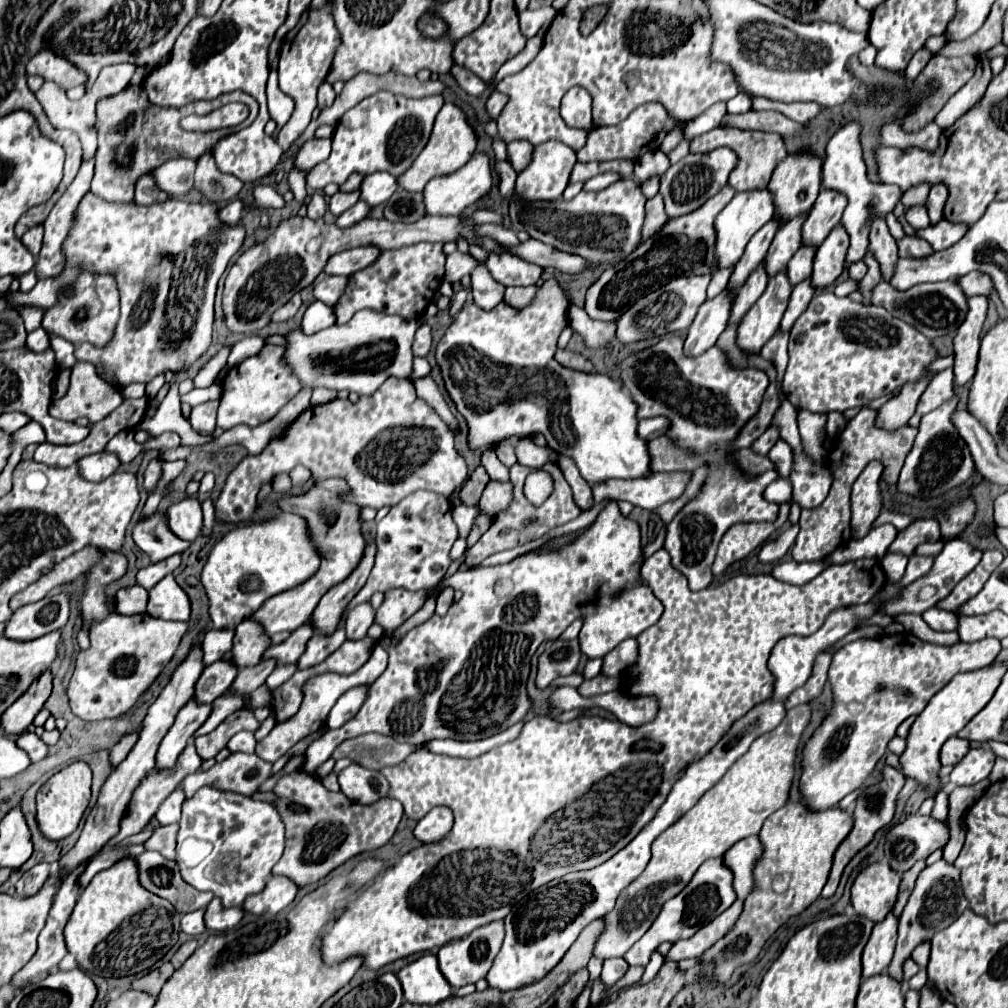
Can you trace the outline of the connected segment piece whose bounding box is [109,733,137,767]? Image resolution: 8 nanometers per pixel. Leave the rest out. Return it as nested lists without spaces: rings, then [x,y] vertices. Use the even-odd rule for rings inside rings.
[[[131,733],[131,735],[123,737],[123,739],[111,749],[111,753],[109,753],[109,765],[111,765],[111,767],[117,767],[117,765],[129,755],[131,747],[135,745],[135,741],[137,741],[137,733]]]

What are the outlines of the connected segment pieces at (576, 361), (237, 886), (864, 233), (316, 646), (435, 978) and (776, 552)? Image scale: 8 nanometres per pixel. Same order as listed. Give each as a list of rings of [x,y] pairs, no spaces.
[[[559,349],[559,351],[555,353],[555,359],[557,359],[557,363],[561,363],[563,367],[573,369],[573,371],[583,371],[583,373],[591,373],[591,371],[593,371],[593,363],[591,363],[589,359],[585,361],[583,355],[573,353],[573,351],[569,351],[569,349]]]
[[[205,785],[183,803],[177,833],[181,875],[195,889],[215,893],[227,907],[241,907],[249,895],[265,889],[283,847],[285,825],[277,807],[267,801]]]
[[[851,121],[845,127],[841,127],[831,141],[827,143],[826,157],[823,161],[823,187],[843,193],[847,197],[847,207],[841,219],[841,225],[851,237],[851,245],[847,251],[847,261],[859,261],[867,253],[869,245],[869,231],[871,231],[871,219],[873,217],[885,218],[887,213],[895,209],[895,205],[901,201],[903,191],[895,185],[873,183],[867,177],[867,167],[863,160],[862,146],[859,143],[859,123]]]
[[[343,625],[337,627],[337,631],[331,633],[331,635],[327,635],[327,637],[315,633],[315,635],[309,639],[307,649],[305,649],[305,653],[301,655],[301,659],[299,659],[297,669],[307,669],[307,667],[313,667],[313,665],[325,661],[343,641],[345,641],[345,629],[343,629]]]
[[[427,953],[417,961],[409,963],[397,973],[397,977],[403,985],[405,1001],[409,1003],[437,1005],[455,995],[453,987],[447,983],[439,969],[435,953]]]
[[[793,525],[791,529],[783,531],[777,539],[767,541],[763,545],[763,549],[759,551],[759,561],[761,563],[777,563],[777,561],[781,561],[787,555],[787,551],[791,549],[791,545],[795,543],[797,533],[799,533],[799,525]]]

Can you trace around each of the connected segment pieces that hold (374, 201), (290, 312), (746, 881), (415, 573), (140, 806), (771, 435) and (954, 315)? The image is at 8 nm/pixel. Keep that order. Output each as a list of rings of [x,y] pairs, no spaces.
[[[373,173],[371,177],[365,177],[361,183],[361,199],[371,205],[377,207],[381,203],[385,203],[397,189],[395,177],[391,177],[389,173]]]
[[[295,293],[283,307],[279,307],[279,309],[273,313],[273,321],[285,321],[285,319],[291,319],[291,317],[297,313],[299,305],[301,305],[301,295]]]
[[[747,837],[737,841],[725,855],[723,861],[725,865],[731,869],[733,873],[733,889],[737,893],[739,901],[745,901],[747,893],[753,887],[753,877],[751,877],[751,869],[753,863],[759,859],[761,855],[761,843],[759,837]]]
[[[415,491],[377,523],[375,529],[375,565],[365,587],[355,595],[349,609],[365,603],[375,591],[387,591],[393,587],[405,587],[409,591],[433,589],[451,565],[449,551],[457,539],[457,525],[451,519],[451,503],[447,497],[431,491]]]
[[[189,741],[189,745],[187,745],[187,749],[183,751],[183,757],[179,757],[179,765],[175,765],[175,769],[171,769],[171,771],[167,769],[165,773],[149,773],[149,777],[143,779],[141,785],[139,785],[139,789],[135,789],[135,793],[133,793],[133,799],[131,799],[131,803],[129,803],[129,807],[127,807],[127,813],[125,813],[123,821],[121,821],[121,831],[115,835],[115,839],[111,839],[111,841],[107,843],[105,849],[111,849],[111,847],[115,847],[119,841],[123,841],[125,837],[139,833],[139,831],[149,823],[149,819],[157,813],[159,805],[169,797],[169,793],[175,791],[175,789],[183,783],[183,779],[185,779],[189,773],[199,771],[199,769],[201,769],[201,763],[203,763],[203,759],[199,757],[199,753],[197,753],[193,741]]]
[[[769,427],[769,429],[759,437],[759,439],[753,441],[751,449],[753,449],[755,453],[759,453],[759,455],[767,455],[769,449],[775,445],[777,439],[779,439],[779,431],[777,431],[775,427]]]
[[[959,279],[951,281],[941,281],[941,283],[921,283],[913,285],[907,291],[893,289],[889,283],[881,281],[873,289],[873,305],[885,307],[891,315],[903,317],[903,321],[911,321],[925,337],[937,339],[941,335],[949,335],[951,331],[957,331],[967,315],[967,295],[963,293]]]

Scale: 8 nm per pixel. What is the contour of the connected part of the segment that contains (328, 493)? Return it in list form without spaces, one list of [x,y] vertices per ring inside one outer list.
[[[321,481],[319,485],[313,485],[305,495],[299,497],[285,497],[279,505],[281,509],[289,513],[297,513],[307,519],[307,525],[311,525],[311,535],[315,537],[315,543],[319,545],[319,551],[323,553],[323,565],[319,571],[307,579],[303,585],[289,589],[287,593],[279,593],[279,597],[267,599],[253,615],[251,619],[263,627],[267,637],[273,637],[279,631],[295,631],[301,625],[305,625],[311,619],[313,609],[317,607],[319,599],[337,583],[345,581],[359,561],[363,559],[365,553],[365,539],[361,531],[361,521],[359,521],[359,507],[345,503],[339,499],[339,493],[347,491],[347,485],[341,481]]]

